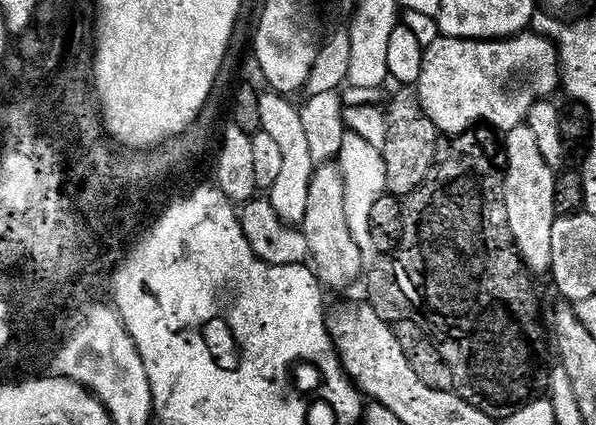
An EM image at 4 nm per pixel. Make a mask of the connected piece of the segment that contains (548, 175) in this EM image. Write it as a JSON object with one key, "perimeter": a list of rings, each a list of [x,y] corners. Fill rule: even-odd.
{"perimeter":[[[526,124],[516,127],[505,134],[506,165],[504,164],[504,184],[506,186],[506,206],[508,223],[514,236],[514,244],[522,255],[526,268],[535,274],[544,274],[552,263],[552,229],[556,218],[554,211],[555,170],[544,163],[540,146]],[[538,272],[538,273],[537,273]]]}

